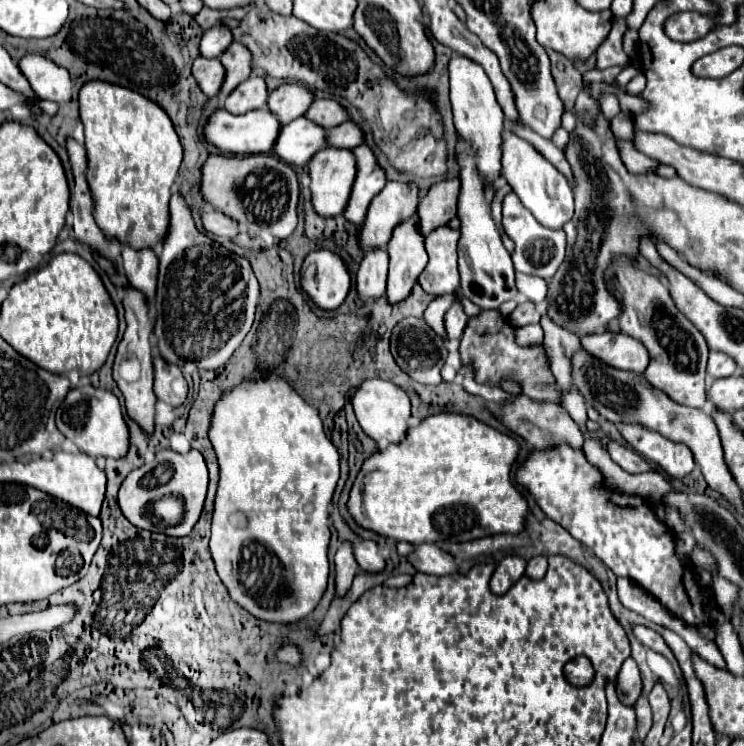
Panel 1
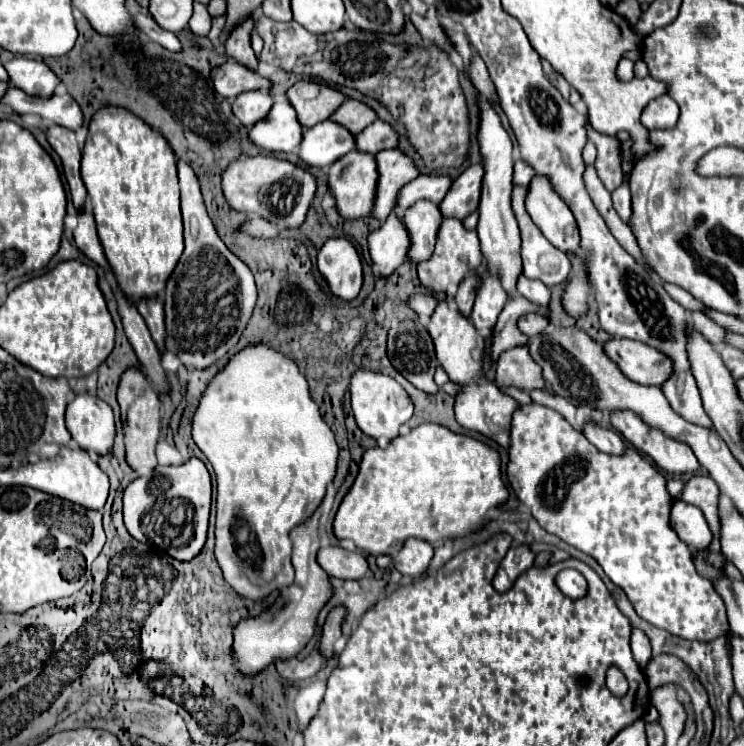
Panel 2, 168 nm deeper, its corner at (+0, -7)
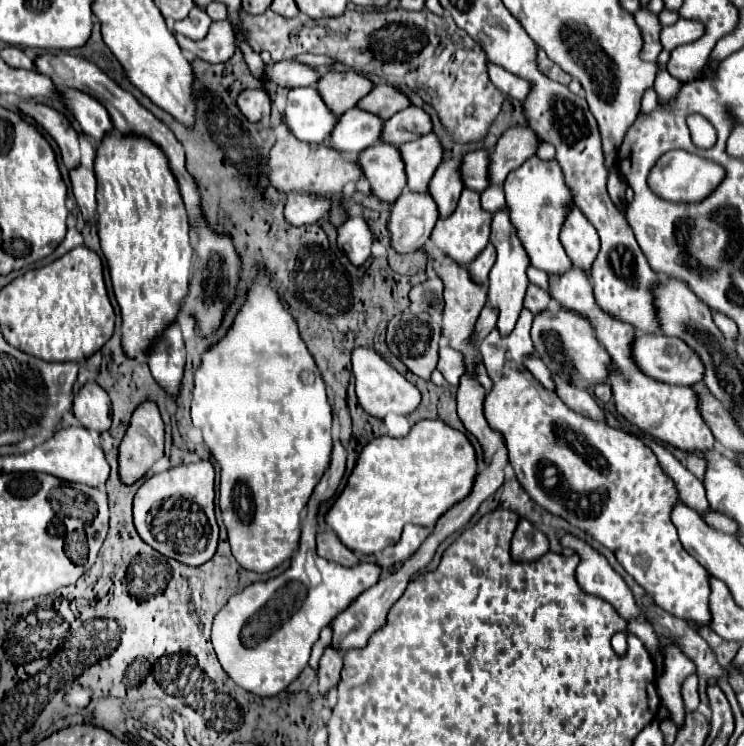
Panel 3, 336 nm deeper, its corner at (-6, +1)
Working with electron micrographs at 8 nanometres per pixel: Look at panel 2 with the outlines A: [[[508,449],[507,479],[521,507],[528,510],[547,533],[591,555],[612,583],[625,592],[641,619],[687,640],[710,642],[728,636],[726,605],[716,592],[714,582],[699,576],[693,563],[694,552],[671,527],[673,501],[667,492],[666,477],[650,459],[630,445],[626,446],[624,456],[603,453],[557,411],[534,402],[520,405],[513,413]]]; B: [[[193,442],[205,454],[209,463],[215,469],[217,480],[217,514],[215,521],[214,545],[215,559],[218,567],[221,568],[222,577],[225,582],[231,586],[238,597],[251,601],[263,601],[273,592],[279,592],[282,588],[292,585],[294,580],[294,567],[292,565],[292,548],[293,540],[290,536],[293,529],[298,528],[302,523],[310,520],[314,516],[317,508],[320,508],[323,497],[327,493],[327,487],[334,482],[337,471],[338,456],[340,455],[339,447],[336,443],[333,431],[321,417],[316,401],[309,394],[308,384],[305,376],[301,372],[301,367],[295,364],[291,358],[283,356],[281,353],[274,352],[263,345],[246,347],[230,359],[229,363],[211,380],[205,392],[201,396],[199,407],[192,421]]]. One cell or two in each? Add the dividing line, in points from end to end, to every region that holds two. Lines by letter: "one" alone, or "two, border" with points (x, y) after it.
A: one
B: one

